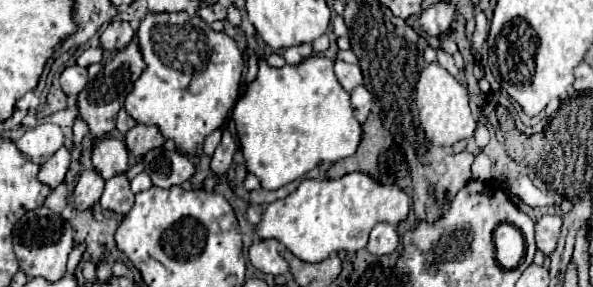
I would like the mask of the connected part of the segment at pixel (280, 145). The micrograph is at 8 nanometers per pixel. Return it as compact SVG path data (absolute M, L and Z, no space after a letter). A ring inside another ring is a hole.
M312 55L298 67L284 65L280 69L274 69L266 63L266 59L260 59L258 77L254 83L248 85L246 93L238 99L232 119L238 129L240 147L246 159L248 173L256 175L262 187L270 191L280 189L298 177L304 177L322 161L336 163L340 159L354 155L362 141L362 127L352 115L350 95L338 83L334 75L334 63L324 55Z

